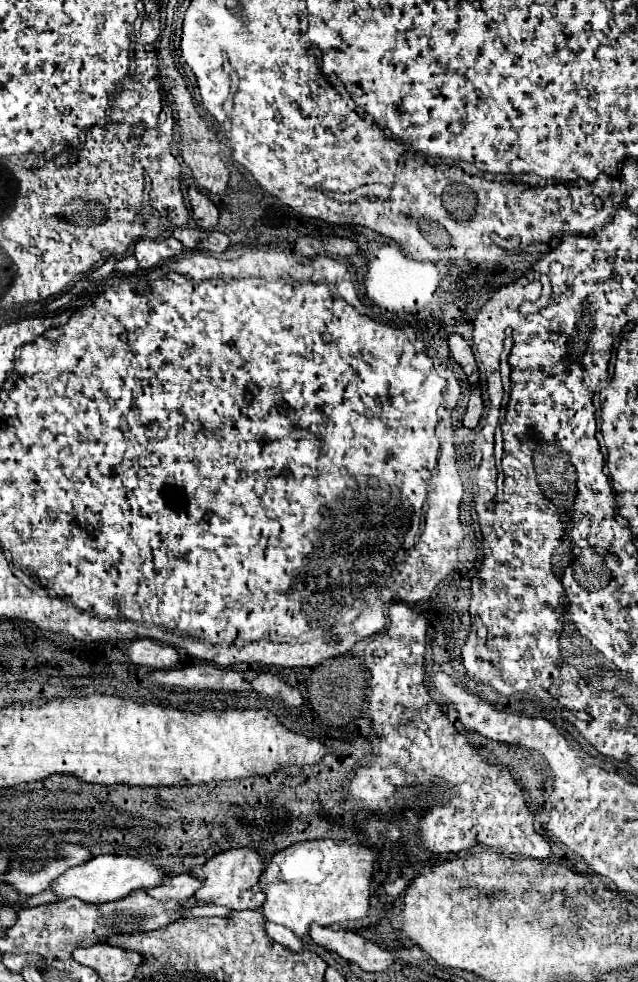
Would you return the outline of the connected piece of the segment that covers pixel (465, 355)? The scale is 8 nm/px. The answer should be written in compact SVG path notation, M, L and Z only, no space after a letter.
M455 333L455 335L449 335L447 341L449 341L449 349L451 349L453 359L463 367L469 383L473 385L479 383L480 373L473 351L471 351L471 347L467 345L467 341L465 341L461 335L457 335L457 333Z

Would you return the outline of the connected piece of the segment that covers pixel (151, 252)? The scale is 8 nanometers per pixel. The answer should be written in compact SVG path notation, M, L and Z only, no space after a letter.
M159 237L159 239L139 239L135 245L135 257L139 261L139 265L143 269L151 269L155 267L159 261L165 259L173 259L179 251L183 249L183 245L173 239L173 237Z

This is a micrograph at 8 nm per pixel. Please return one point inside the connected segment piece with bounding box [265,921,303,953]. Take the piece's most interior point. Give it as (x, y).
(282, 935)

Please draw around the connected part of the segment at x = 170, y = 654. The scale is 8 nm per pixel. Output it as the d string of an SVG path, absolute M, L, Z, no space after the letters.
M135 639L129 643L129 659L135 665L145 665L153 669L171 669L177 661L177 649L171 645L163 645L151 639Z

